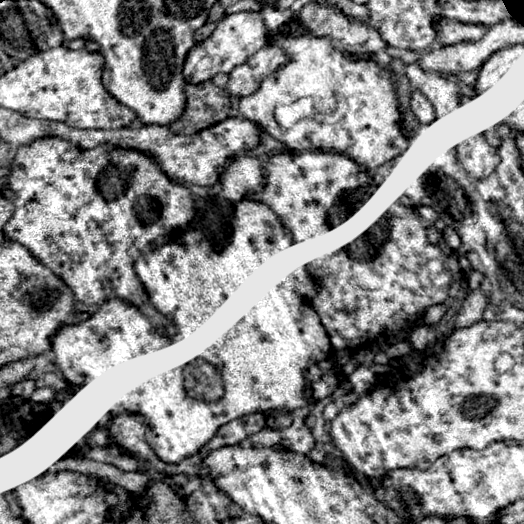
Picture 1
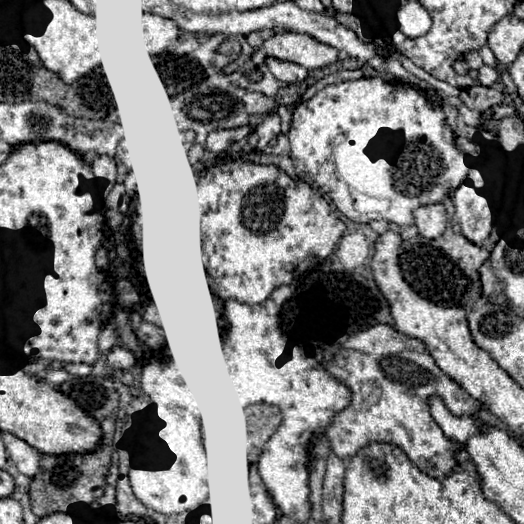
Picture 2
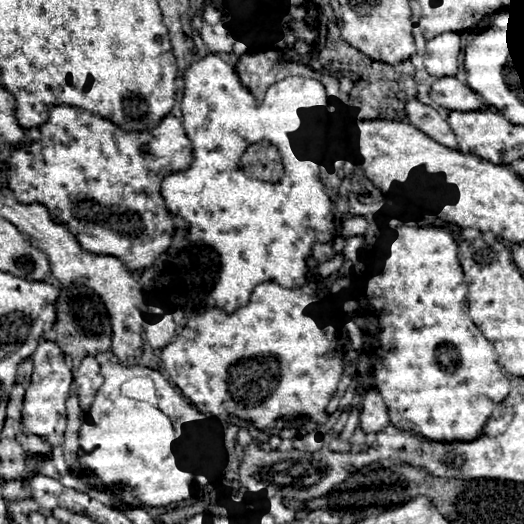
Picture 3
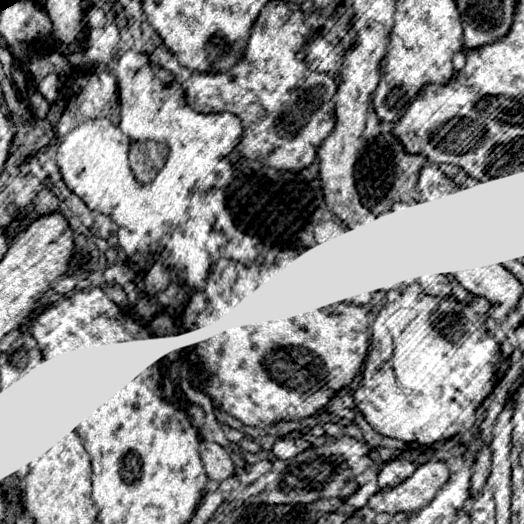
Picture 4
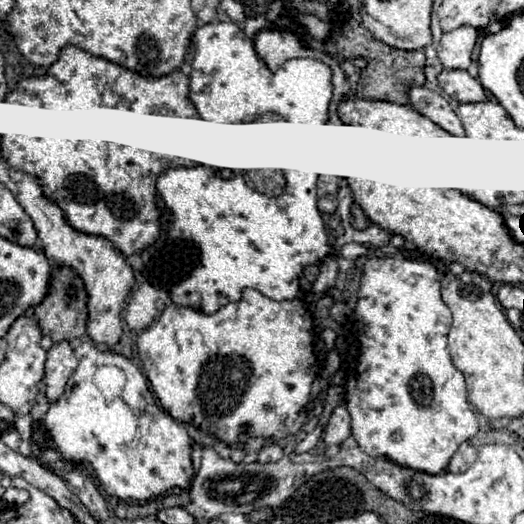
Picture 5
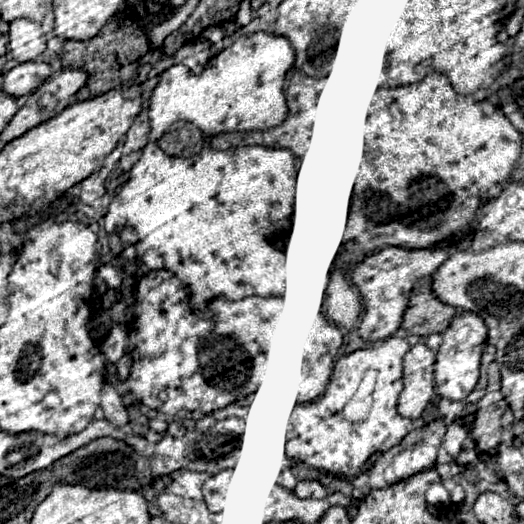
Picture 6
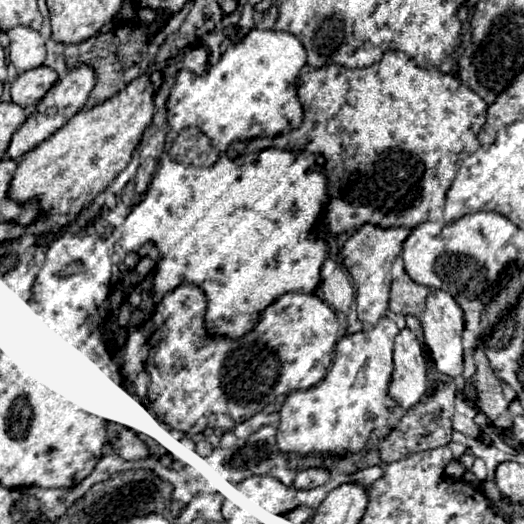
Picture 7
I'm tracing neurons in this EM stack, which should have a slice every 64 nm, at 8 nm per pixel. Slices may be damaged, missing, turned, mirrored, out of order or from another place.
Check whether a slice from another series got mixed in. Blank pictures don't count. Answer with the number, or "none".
none

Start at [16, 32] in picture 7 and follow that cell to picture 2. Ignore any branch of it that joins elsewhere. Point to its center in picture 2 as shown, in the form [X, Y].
[8, 523]

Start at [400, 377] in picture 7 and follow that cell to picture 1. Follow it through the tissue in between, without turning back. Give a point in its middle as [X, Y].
[246, 79]

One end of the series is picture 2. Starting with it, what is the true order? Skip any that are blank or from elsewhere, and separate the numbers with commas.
2, 4, 3, 5, 1, 6, 7

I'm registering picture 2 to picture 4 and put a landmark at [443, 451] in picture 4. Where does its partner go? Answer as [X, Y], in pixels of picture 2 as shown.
[341, 71]

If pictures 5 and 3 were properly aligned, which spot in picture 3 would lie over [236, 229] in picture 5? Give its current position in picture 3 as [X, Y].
[244, 226]

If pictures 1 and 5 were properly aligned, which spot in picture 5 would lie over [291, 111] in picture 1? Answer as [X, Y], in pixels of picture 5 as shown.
[107, 389]

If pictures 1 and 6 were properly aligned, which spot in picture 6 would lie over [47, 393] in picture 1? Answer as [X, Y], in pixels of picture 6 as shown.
[241, 8]

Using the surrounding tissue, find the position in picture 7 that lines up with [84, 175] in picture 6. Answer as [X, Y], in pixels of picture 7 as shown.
[100, 185]

